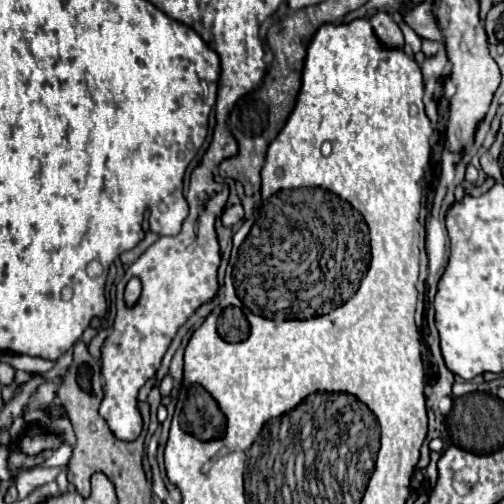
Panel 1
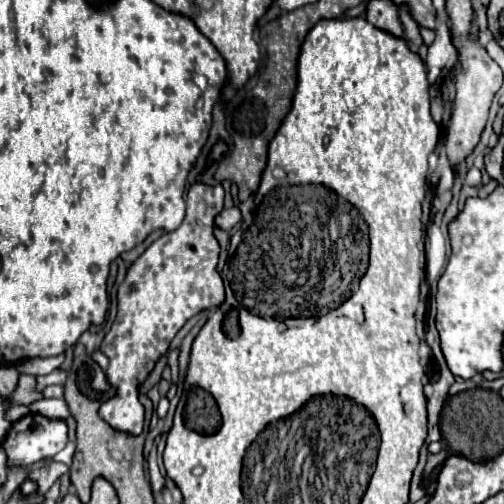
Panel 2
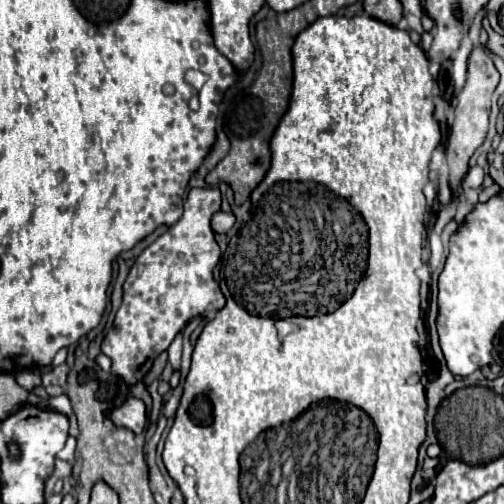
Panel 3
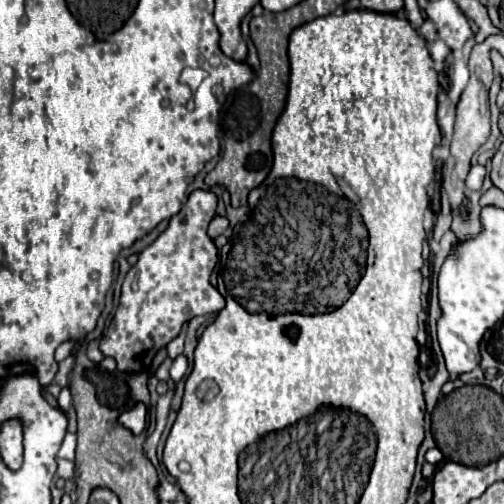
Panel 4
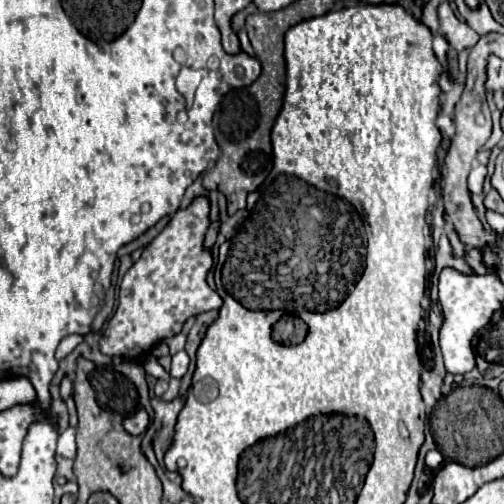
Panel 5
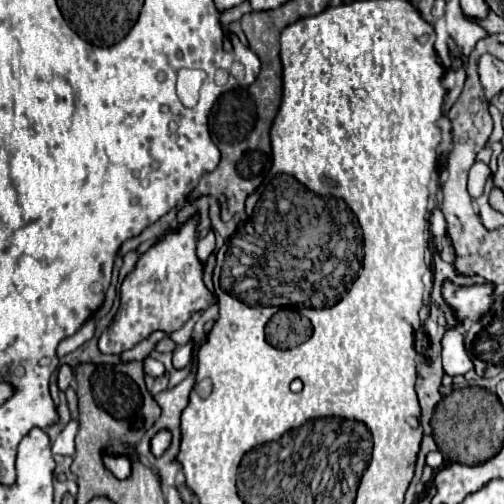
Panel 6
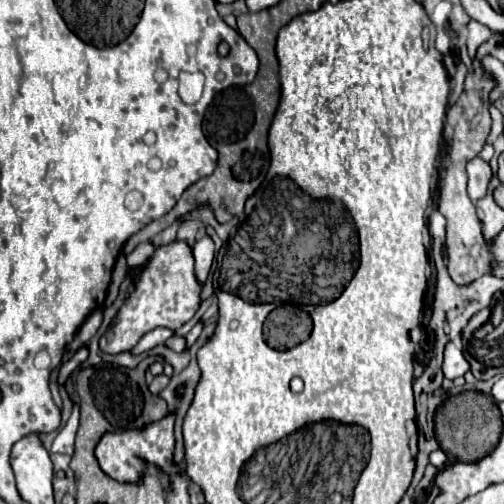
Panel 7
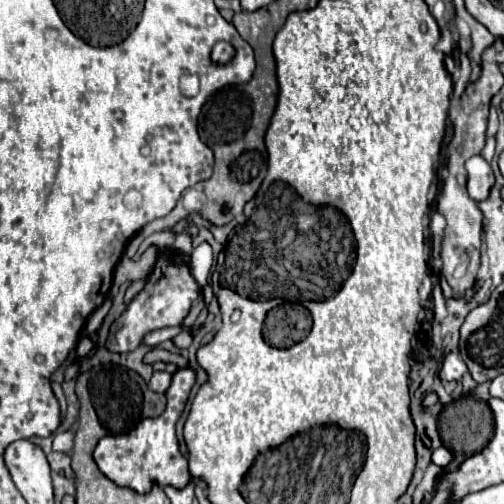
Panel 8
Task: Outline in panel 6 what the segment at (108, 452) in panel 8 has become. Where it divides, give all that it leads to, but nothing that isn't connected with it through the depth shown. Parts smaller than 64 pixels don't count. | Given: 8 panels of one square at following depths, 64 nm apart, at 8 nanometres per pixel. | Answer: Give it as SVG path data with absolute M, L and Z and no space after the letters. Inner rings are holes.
M160 430L150 442L150 448L152 448L154 456L160 456L168 446L170 446L170 432L168 430ZM104 456L104 464L106 468L116 476L116 478L128 478L130 476L130 470L132 470L132 464L128 460L128 456Z

